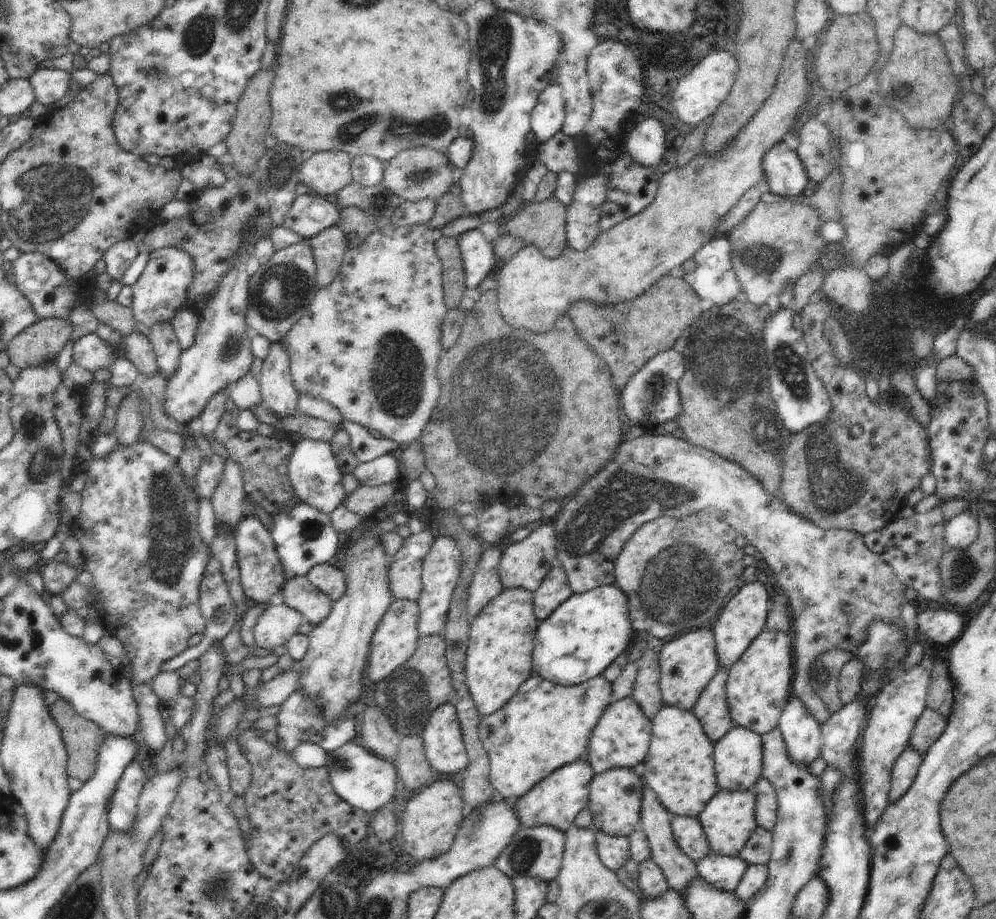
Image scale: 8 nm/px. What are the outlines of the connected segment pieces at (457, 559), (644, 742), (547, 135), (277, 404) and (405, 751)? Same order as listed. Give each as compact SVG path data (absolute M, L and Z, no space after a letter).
M438 537L435 539L427 556L424 557L421 568L423 587L420 598L417 600L419 604L419 619L417 622L419 637L442 635L461 568L461 550L458 544L450 537Z
M631 696L610 703L592 730L588 742L586 757L594 774L598 776L613 768L639 770L649 751L652 728L652 721L642 714L640 706L632 700Z
M550 84L538 97L531 112L531 130L540 142L548 142L561 130L565 120L562 86Z
M271 343L258 376L262 400L278 417L290 416L298 404L298 390L290 374L290 356L284 344Z
M420 734L401 737L399 751L393 763L397 767L397 778L412 792L427 787L432 776L437 774L428 762Z

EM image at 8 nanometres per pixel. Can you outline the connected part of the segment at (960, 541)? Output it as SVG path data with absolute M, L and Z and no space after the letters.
M963 510L956 513L952 520L945 524L944 544L946 551L966 550L978 538L978 518L972 512Z

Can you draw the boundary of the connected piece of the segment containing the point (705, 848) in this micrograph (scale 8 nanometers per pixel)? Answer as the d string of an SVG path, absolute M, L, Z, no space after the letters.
M674 815L671 826L676 844L694 862L700 862L711 852L708 839L698 817Z

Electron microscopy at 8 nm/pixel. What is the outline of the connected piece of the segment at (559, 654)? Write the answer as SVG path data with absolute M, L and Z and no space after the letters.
M613 583L582 594L574 593L558 606L546 620L541 621L536 631L533 675L564 686L582 684L600 676L618 656L626 652L634 634L627 596Z

